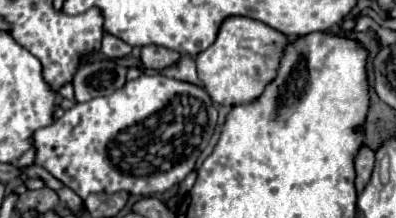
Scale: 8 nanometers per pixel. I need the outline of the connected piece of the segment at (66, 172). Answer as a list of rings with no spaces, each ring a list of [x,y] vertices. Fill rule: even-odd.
[[[143,74],[137,80],[129,80],[109,96],[99,96],[85,104],[77,102],[51,126],[39,128],[33,134],[35,164],[47,168],[83,200],[93,192],[113,194],[119,190],[135,196],[151,196],[185,180],[185,176],[195,168],[201,152],[207,148],[215,126],[217,110],[201,86],[167,78],[165,74]]]

